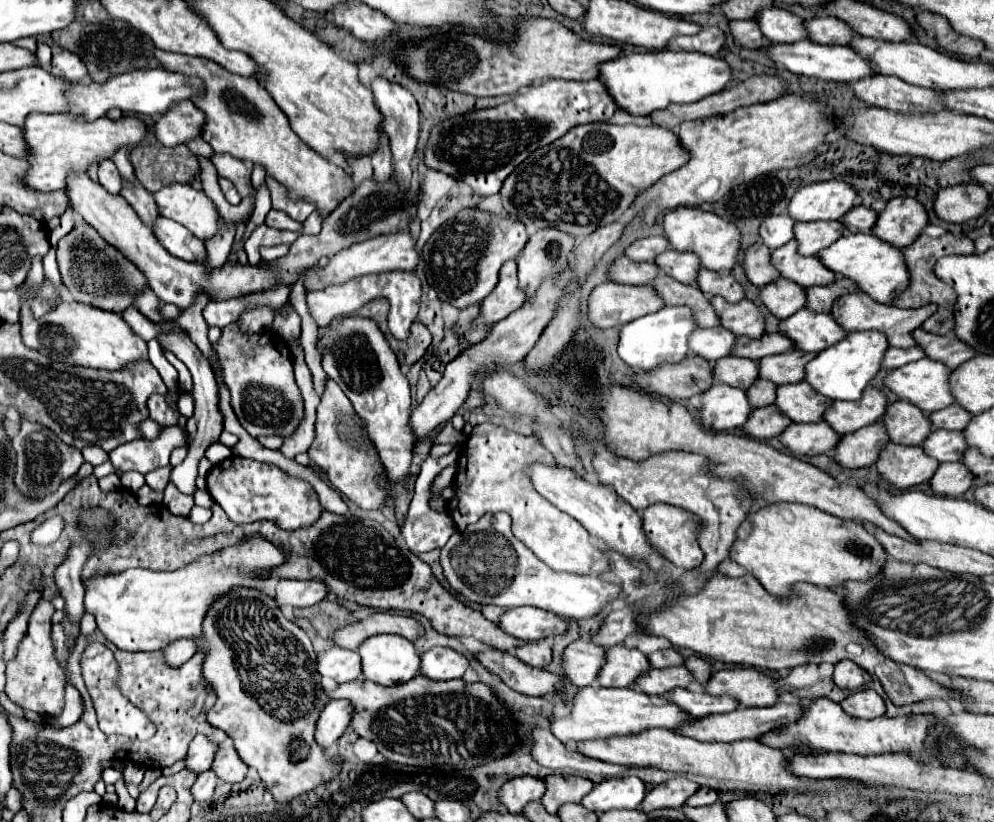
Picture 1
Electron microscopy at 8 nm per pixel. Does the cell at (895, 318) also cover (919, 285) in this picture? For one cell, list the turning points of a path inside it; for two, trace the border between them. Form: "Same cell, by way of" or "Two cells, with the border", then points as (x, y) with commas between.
Two cells, with the border (892, 304), (895, 307), (913, 309), (924, 307), (928, 304), (937, 304), (938, 309), (936, 313), (933, 313), (920, 328)

